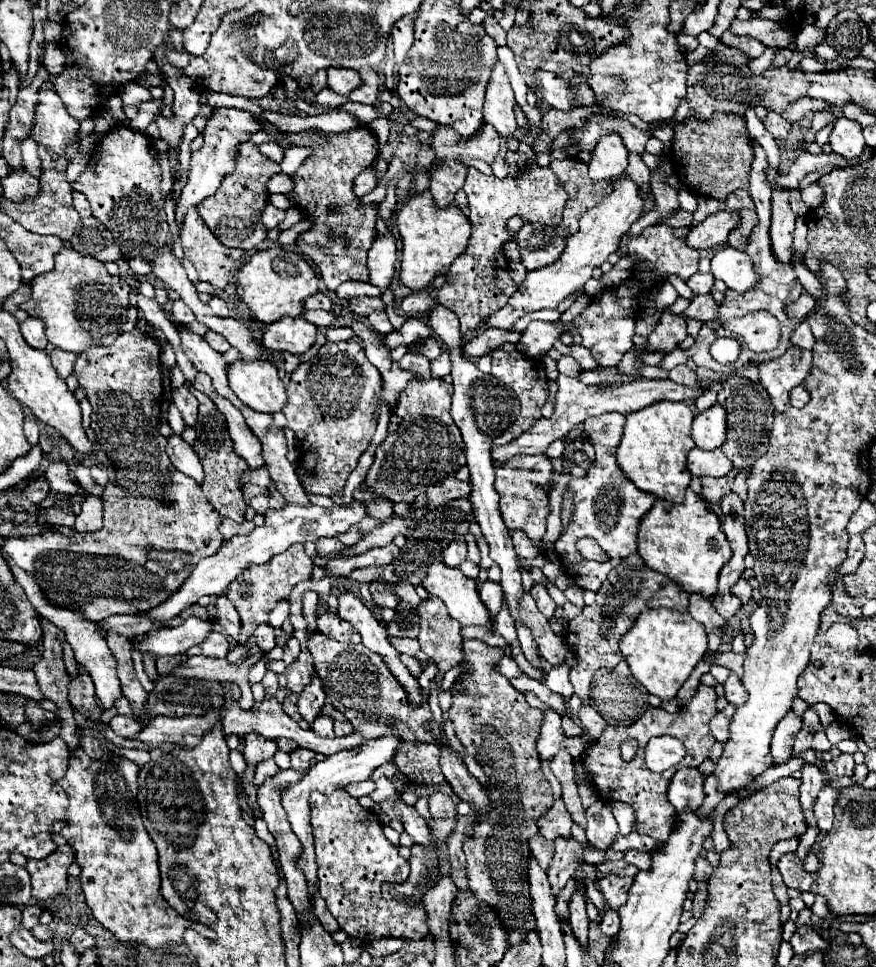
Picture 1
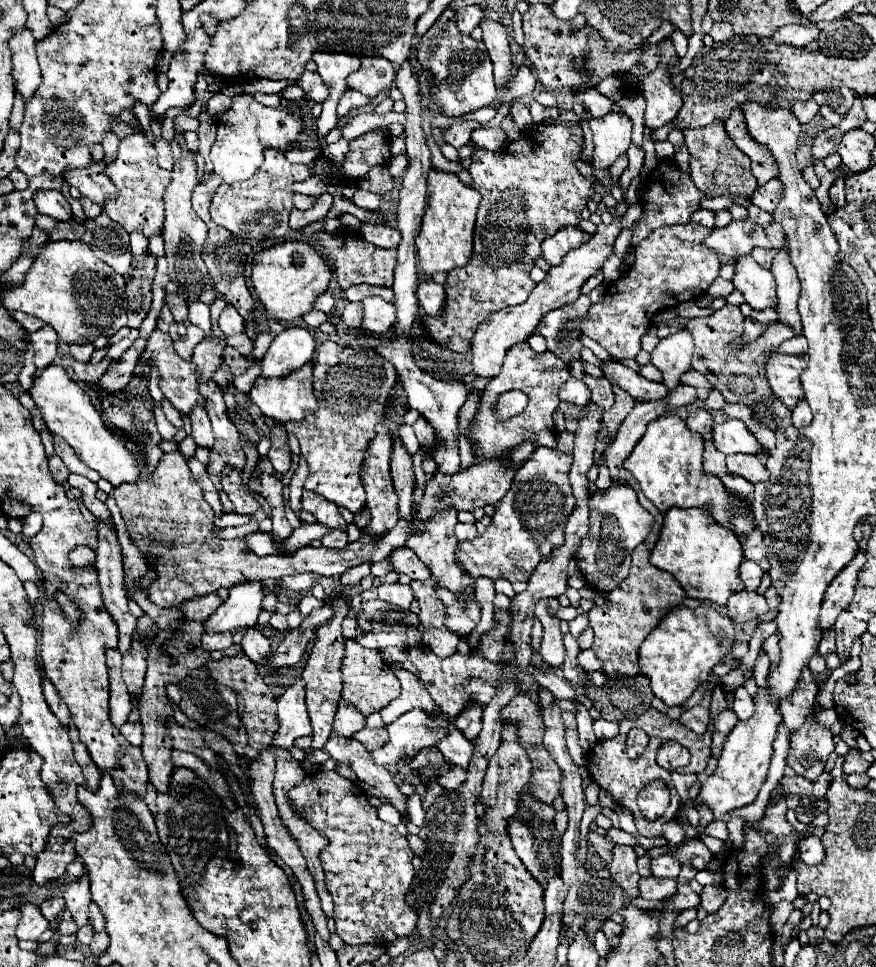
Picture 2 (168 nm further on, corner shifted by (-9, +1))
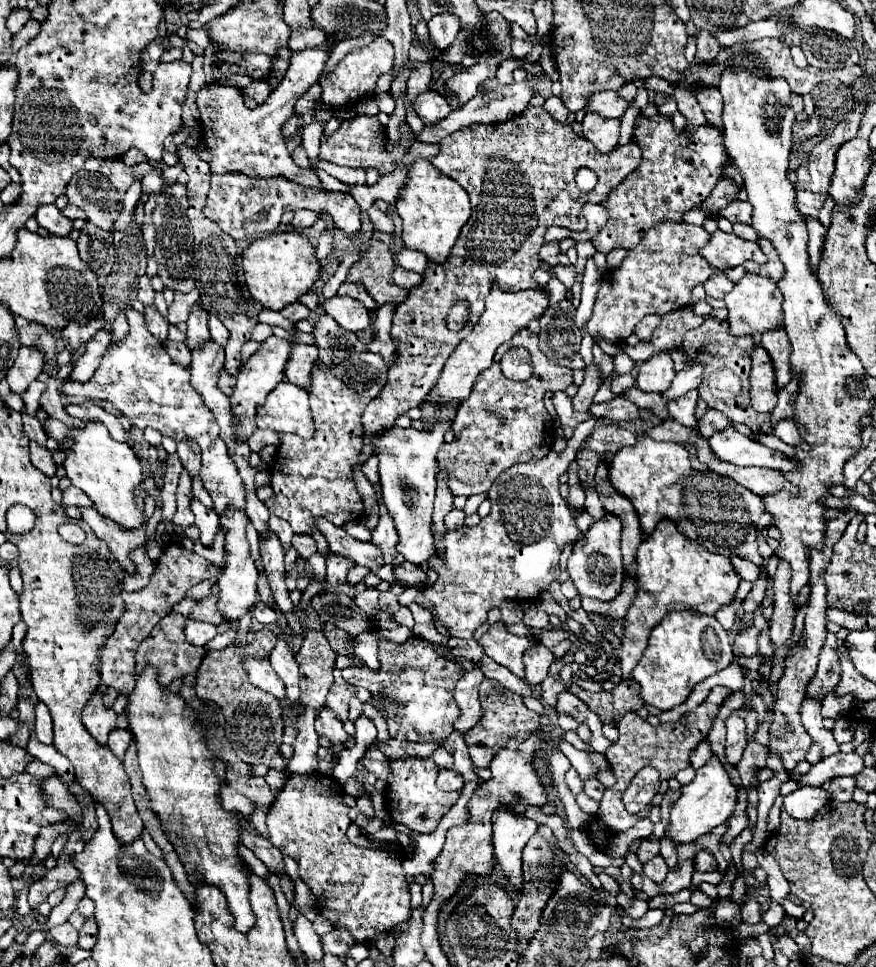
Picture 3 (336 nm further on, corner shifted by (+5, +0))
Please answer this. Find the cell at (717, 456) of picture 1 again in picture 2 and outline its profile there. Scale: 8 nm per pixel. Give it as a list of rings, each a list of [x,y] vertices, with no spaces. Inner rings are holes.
[[[727,456],[726,468],[729,468],[729,472],[733,472],[733,474],[743,476],[751,484],[765,482],[769,478],[769,470],[755,456]]]

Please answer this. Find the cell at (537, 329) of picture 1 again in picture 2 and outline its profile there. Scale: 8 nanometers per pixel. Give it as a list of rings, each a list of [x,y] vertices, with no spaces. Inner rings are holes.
[[[693,222],[653,230],[649,238],[637,244],[635,264],[607,288],[607,294],[599,304],[591,306],[587,320],[583,320],[583,334],[601,344],[617,360],[635,358],[641,350],[641,336],[651,326],[651,318],[659,308],[697,300],[719,276],[719,254],[703,244],[709,234],[709,228]]]

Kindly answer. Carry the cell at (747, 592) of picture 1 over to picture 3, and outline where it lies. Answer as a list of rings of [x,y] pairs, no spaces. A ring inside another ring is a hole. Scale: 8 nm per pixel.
[[[731,557],[731,563],[733,563],[735,571],[739,573],[739,577],[743,581],[755,581],[759,577],[759,567],[757,565],[753,565],[745,559],[739,559],[739,557]]]

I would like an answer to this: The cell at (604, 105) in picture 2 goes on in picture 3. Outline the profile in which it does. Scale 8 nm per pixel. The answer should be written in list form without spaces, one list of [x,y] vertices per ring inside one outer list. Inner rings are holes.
[[[615,91],[609,93],[593,93],[593,97],[589,97],[589,109],[585,109],[585,113],[597,113],[601,117],[615,117],[621,119],[625,109],[627,109],[627,101],[623,101]]]

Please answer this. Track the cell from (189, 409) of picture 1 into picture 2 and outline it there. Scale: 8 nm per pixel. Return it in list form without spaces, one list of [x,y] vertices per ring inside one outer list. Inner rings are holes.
[[[199,408],[199,412],[191,412],[191,436],[195,440],[197,446],[203,446],[203,448],[213,448],[215,444],[215,438],[213,438],[213,430],[211,430],[211,422],[209,422],[209,416],[203,408]]]

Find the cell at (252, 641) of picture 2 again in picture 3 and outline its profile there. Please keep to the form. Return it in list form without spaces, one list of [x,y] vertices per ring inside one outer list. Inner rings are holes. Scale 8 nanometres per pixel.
[[[245,657],[243,669],[245,669],[249,681],[251,681],[255,687],[259,687],[259,689],[263,689],[263,691],[267,691],[267,693],[271,693],[271,695],[275,695],[275,697],[279,697],[279,699],[285,697],[285,685],[281,683],[281,679],[279,679],[279,677],[275,675],[275,671],[271,669],[269,659]]]

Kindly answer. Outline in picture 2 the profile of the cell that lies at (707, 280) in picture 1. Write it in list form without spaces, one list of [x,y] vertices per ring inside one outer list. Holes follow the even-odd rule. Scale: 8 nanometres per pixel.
[[[717,278],[717,280],[711,284],[711,288],[709,288],[709,294],[711,294],[713,298],[727,298],[727,296],[729,296],[733,290],[735,290],[733,282],[729,282],[729,280],[723,280],[723,278]]]

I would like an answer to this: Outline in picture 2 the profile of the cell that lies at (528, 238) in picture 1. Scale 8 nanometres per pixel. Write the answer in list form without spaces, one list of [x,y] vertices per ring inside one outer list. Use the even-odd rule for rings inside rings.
[[[563,226],[557,234],[549,236],[543,242],[543,258],[551,266],[557,266],[569,250],[579,248],[579,246],[583,246],[589,240],[591,240],[591,234],[581,230],[579,226]]]

